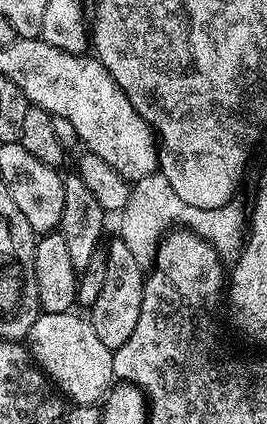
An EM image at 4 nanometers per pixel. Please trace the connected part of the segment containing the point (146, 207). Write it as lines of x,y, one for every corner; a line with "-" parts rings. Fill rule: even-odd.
156,170
150,176
131,184
129,198
123,211
117,216
119,220
117,236
125,242
125,246
129,246
133,258
137,258
139,264
147,266
155,259
155,250
159,247
161,233
164,231
163,224
182,226
208,240
224,261
234,262
239,259
239,253
242,252
245,243
245,212
237,205
238,203
232,202
220,208
189,206
181,202
177,194
173,194
173,186
169,186
163,173

